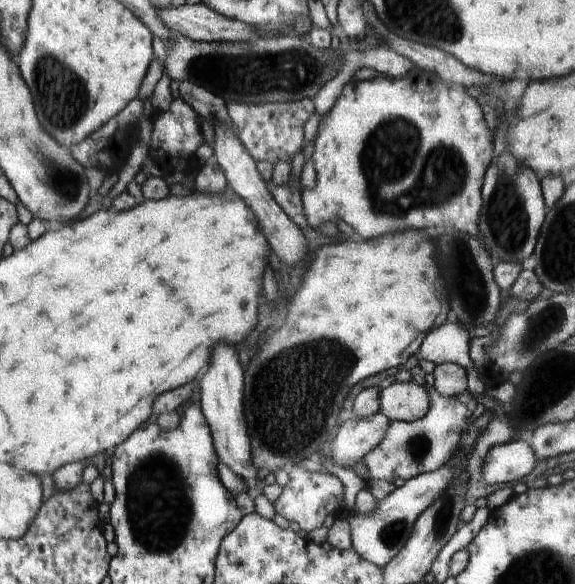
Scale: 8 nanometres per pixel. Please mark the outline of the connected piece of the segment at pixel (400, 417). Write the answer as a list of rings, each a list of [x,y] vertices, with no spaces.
[[[410,380],[380,388],[379,404],[379,412],[385,414],[390,421],[413,422],[427,414],[431,402],[427,387]]]

